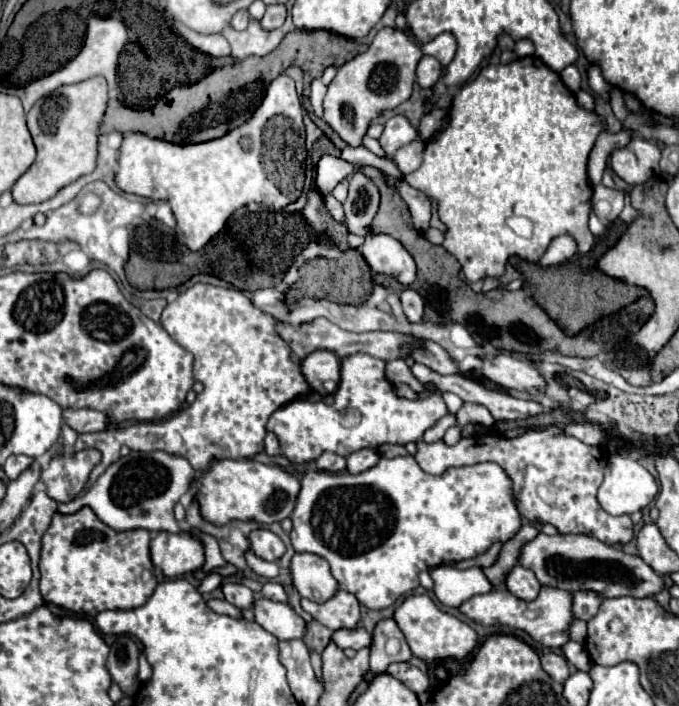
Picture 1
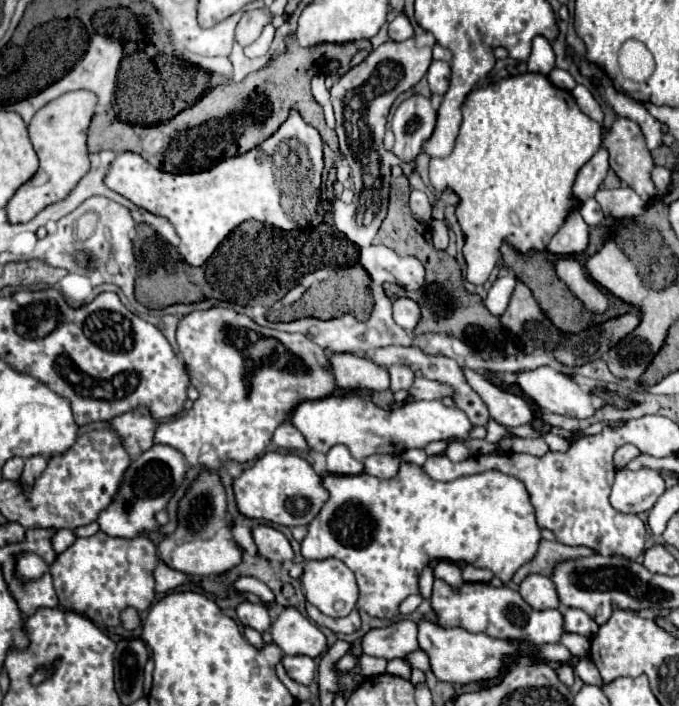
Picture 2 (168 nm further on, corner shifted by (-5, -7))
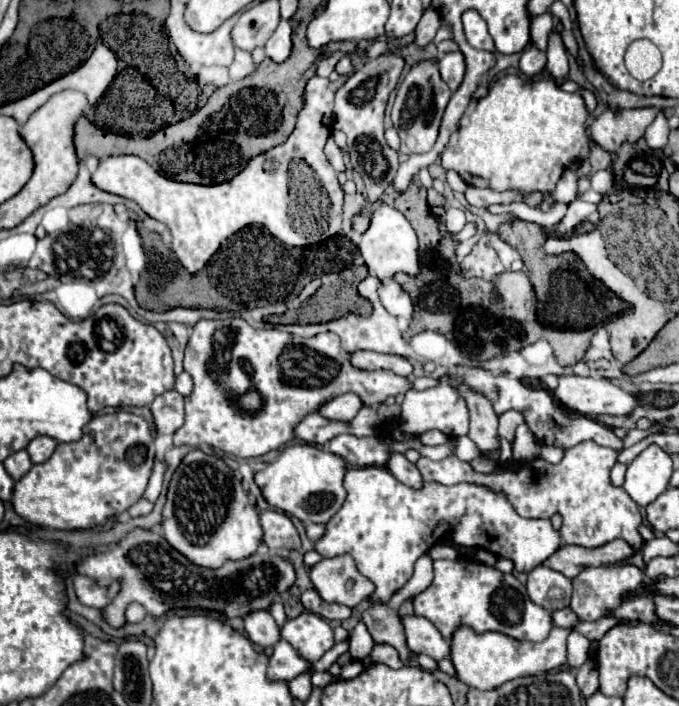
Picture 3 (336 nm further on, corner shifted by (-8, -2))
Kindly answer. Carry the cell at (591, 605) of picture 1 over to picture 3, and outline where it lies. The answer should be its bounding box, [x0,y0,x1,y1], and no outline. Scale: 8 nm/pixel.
[551,608,579,628]

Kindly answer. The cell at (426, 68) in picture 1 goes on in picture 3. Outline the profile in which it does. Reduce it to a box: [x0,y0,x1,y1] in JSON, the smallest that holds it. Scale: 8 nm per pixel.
[439,50,465,92]

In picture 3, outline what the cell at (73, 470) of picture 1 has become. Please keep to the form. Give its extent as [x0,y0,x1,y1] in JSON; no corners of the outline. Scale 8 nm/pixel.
[11,410,155,530]

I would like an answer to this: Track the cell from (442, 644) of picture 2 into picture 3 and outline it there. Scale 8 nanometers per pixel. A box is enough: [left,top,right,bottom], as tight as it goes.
[451,628,571,690]

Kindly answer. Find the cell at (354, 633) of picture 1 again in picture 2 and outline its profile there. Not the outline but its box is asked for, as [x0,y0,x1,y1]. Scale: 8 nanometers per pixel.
[360,621,418,659]

